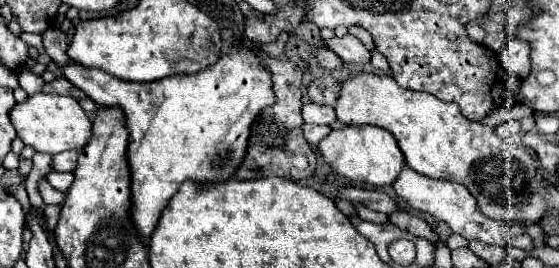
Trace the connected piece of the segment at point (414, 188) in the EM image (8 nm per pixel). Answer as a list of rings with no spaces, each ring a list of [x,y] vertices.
[[[404,166],[400,176],[394,180],[392,184],[394,192],[404,198],[414,210],[422,210],[422,212],[428,212],[432,214],[434,218],[438,220],[444,220],[450,224],[452,232],[464,236],[466,240],[480,240],[484,244],[498,244],[502,248],[508,246],[508,236],[512,234],[510,228],[504,224],[504,222],[498,222],[498,220],[490,220],[486,218],[474,196],[458,182],[450,182],[450,180],[434,180],[434,178],[428,178],[428,176],[422,176],[418,172],[414,172],[412,168]]]

